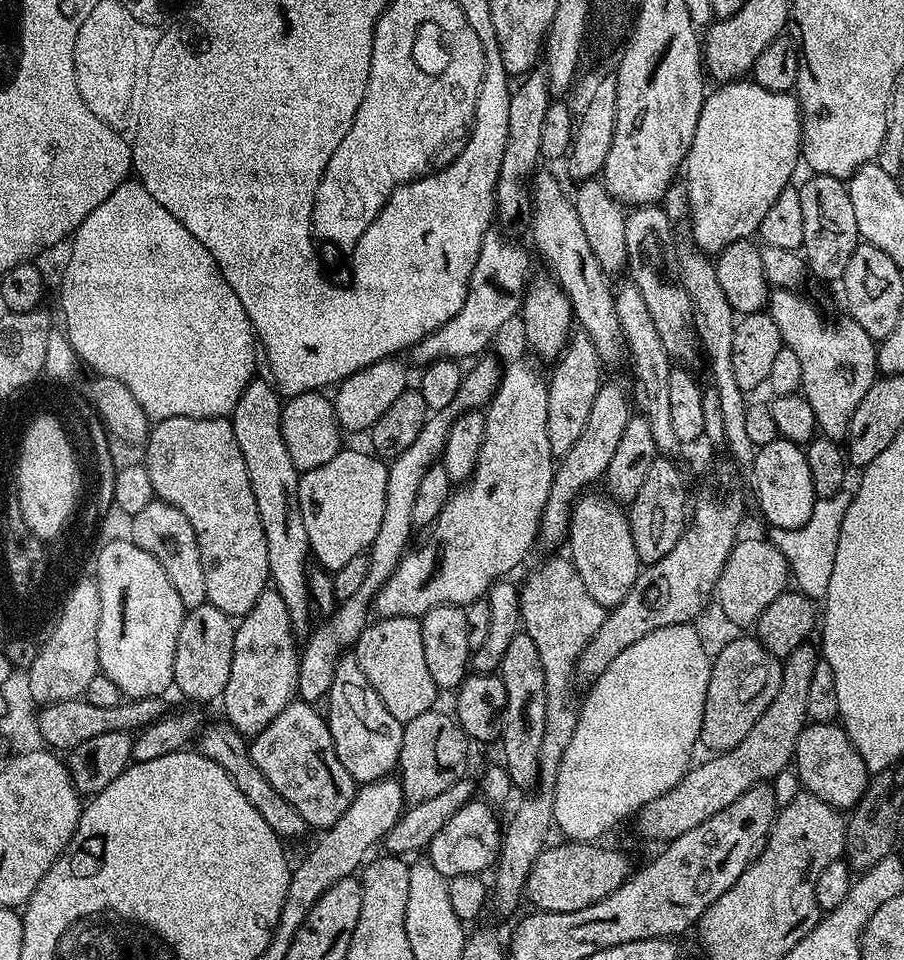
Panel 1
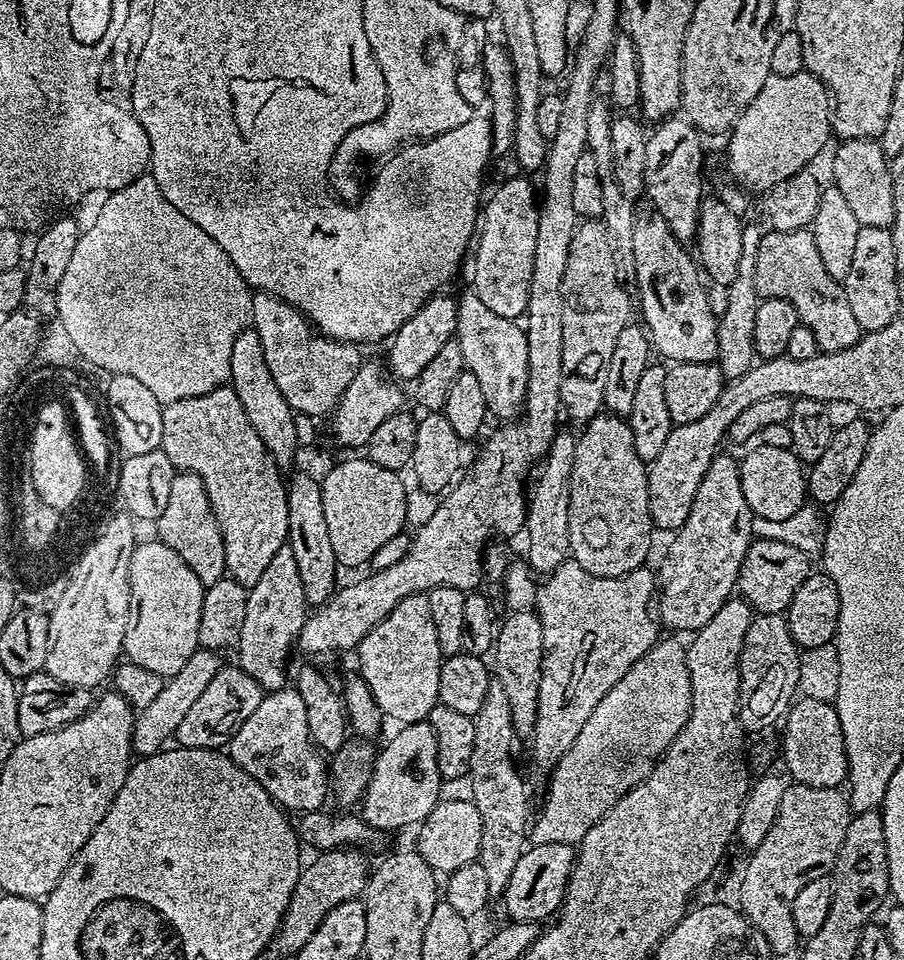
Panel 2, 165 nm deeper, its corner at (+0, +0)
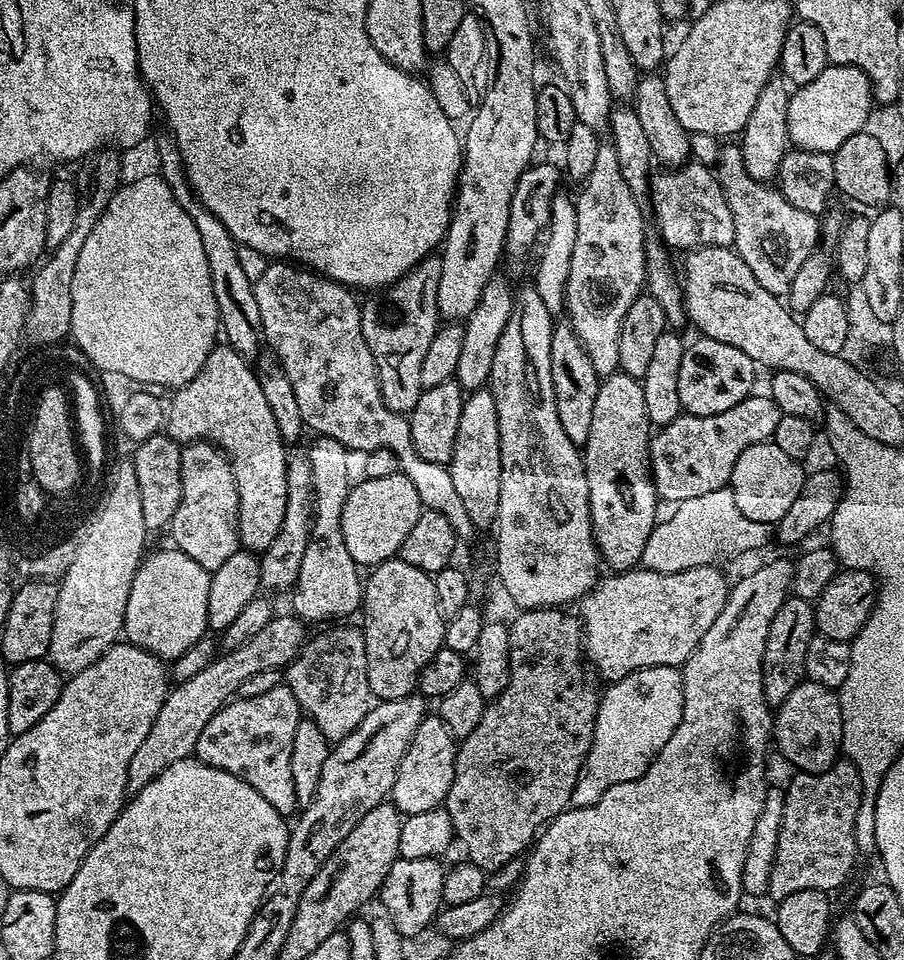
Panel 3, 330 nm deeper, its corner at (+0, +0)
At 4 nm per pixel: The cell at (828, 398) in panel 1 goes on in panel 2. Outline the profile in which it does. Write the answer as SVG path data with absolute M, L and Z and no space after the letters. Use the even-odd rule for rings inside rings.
M803 228L793 232L765 231L758 246L758 266L754 266L754 279L758 285L761 298L782 298L794 306L800 322L810 330L814 330L814 338L818 338L821 352L841 352L854 346L861 338L862 329L858 326L858 318L850 310L850 302L846 298L843 283L830 278L826 266L822 266L822 258L818 255L818 245L814 243L811 231Z

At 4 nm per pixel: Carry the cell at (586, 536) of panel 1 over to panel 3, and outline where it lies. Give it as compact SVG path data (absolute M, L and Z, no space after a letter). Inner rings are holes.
M616 371L613 376L601 379L598 398L594 398L594 419L590 422L590 438L582 445L586 486L590 490L590 522L592 539L600 552L600 559L612 570L631 570L640 564L646 538L656 529L658 497L652 484L648 463L650 425L646 414L646 398L642 398L642 383L630 374Z

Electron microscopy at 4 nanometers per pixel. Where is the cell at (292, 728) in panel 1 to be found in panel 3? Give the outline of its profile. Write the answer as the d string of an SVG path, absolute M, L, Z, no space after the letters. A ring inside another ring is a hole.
M281 682L274 686L274 690L266 690L266 694L240 696L219 708L214 718L206 722L206 730L198 734L195 759L242 778L242 782L254 786L254 790L258 790L258 794L262 794L262 798L266 798L266 802L270 802L278 814L285 818L291 817L298 805L294 794L294 774L290 774L290 750L294 750L294 730L298 730L301 718L300 707L287 683Z

